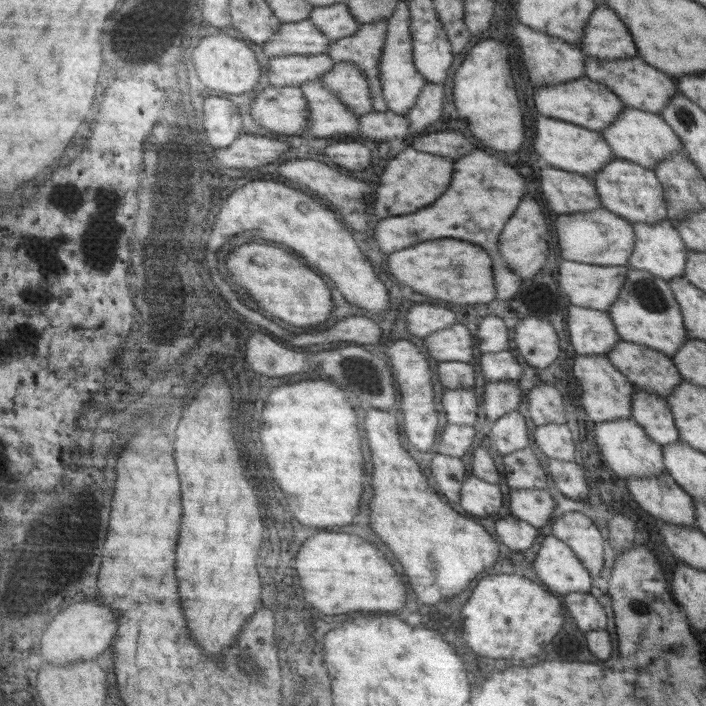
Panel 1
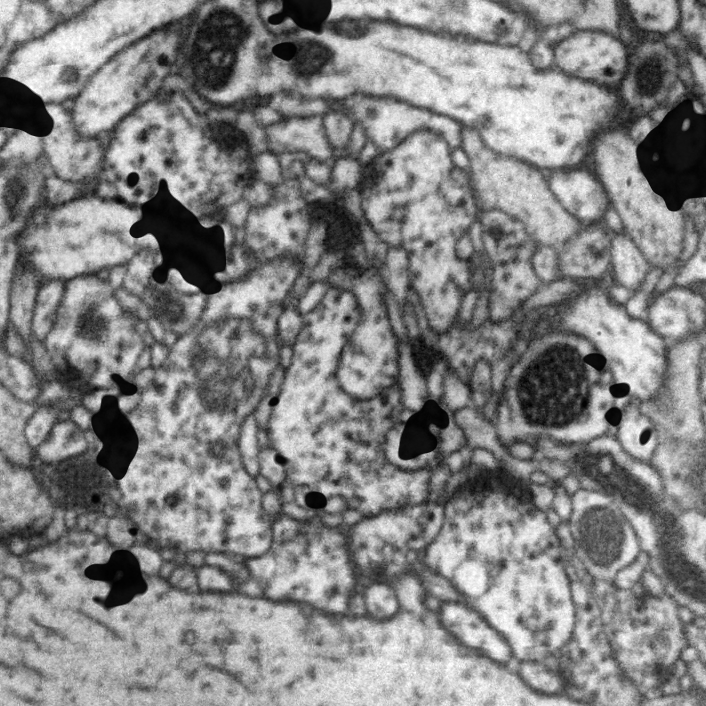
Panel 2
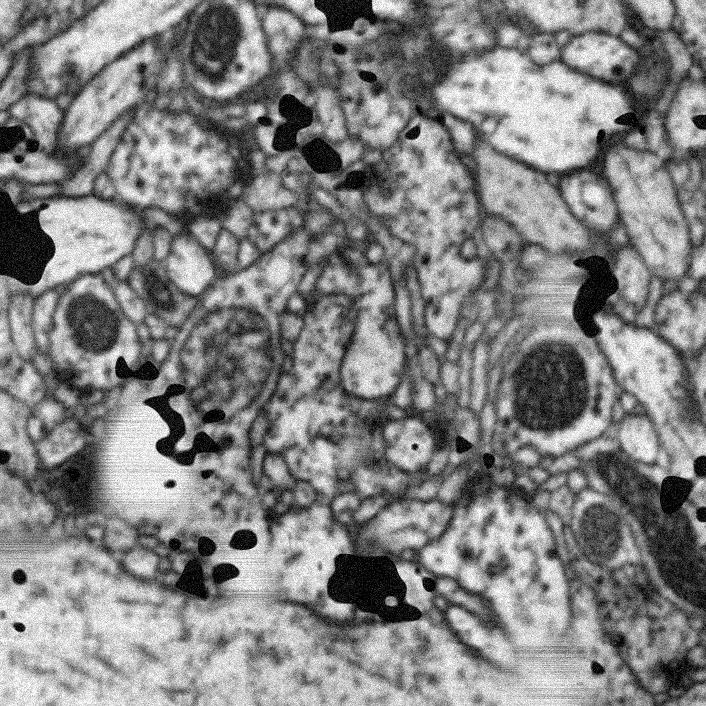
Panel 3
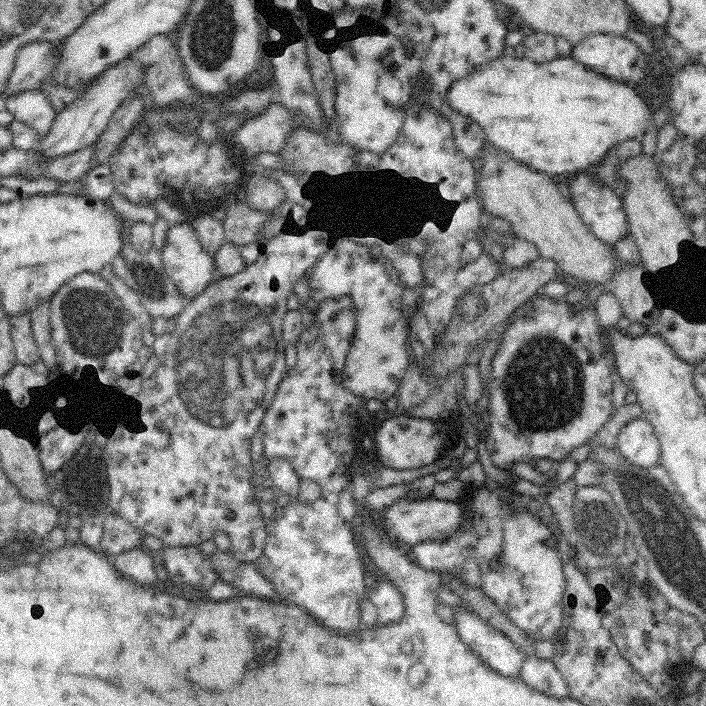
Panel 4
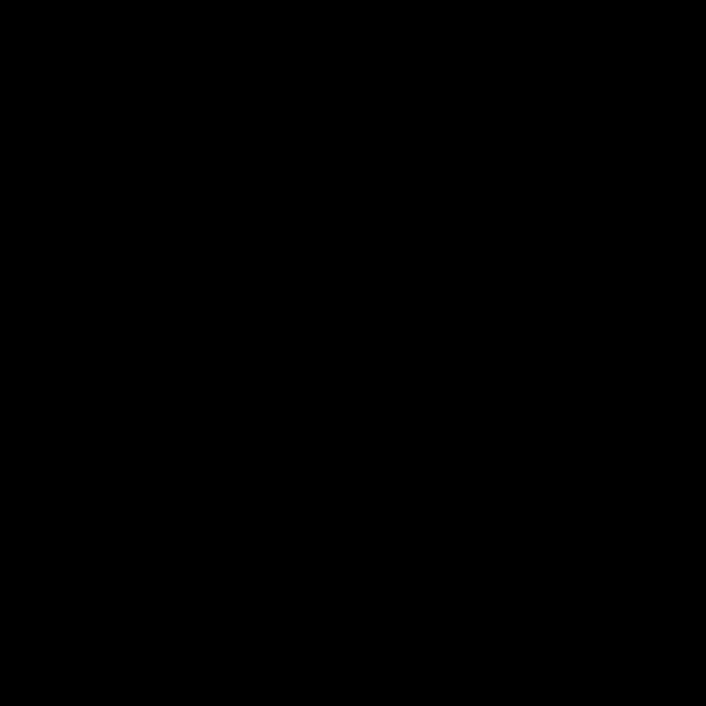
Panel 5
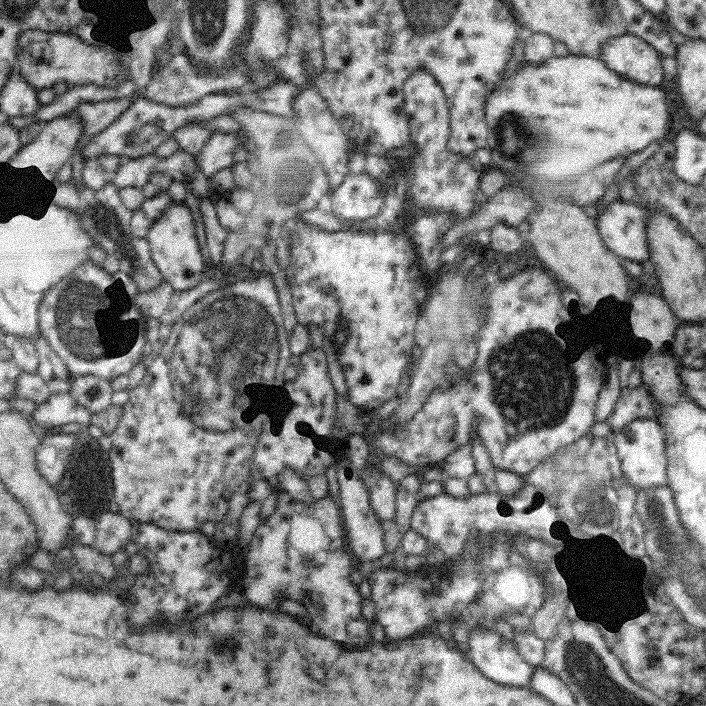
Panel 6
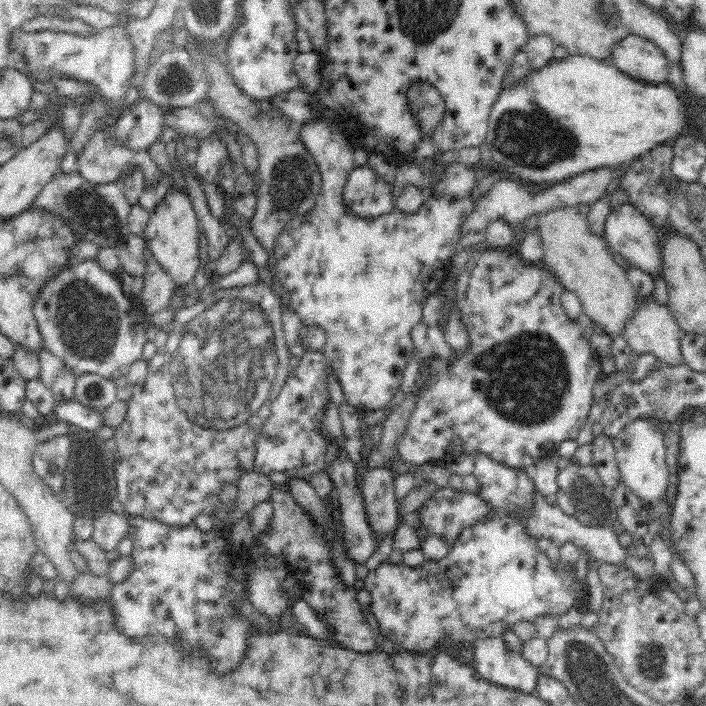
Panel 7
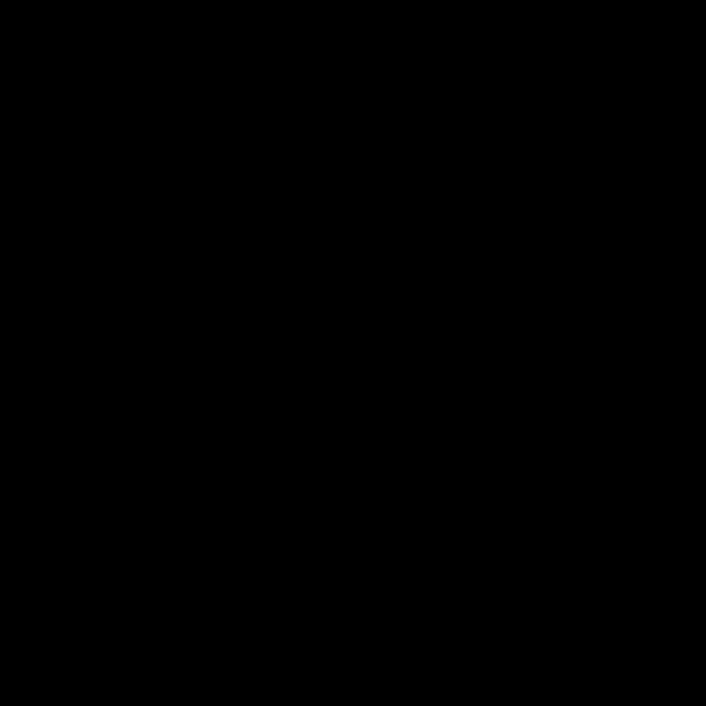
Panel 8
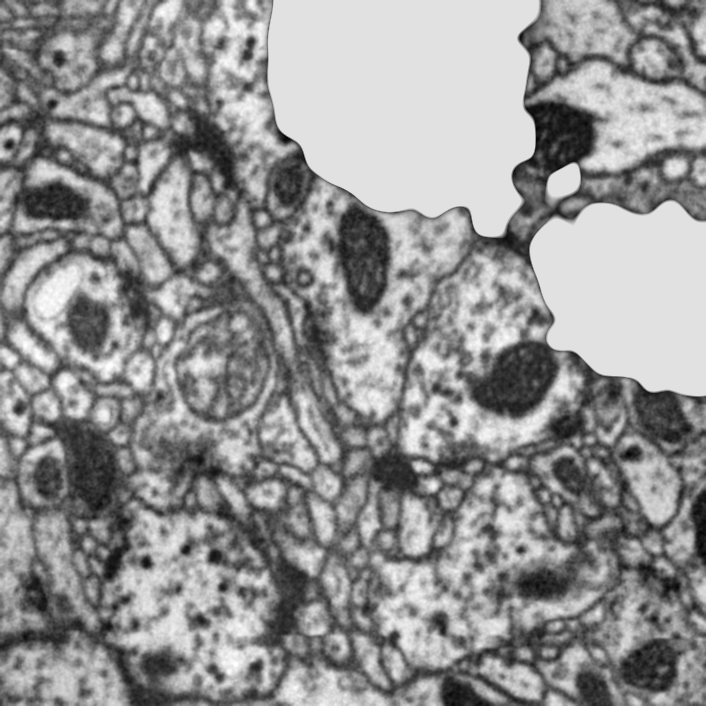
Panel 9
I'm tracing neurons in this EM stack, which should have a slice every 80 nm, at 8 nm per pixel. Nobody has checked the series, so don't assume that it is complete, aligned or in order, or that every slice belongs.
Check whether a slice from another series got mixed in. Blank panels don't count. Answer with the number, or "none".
1

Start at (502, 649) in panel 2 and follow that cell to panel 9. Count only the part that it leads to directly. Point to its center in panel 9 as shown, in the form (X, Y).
(520, 680)

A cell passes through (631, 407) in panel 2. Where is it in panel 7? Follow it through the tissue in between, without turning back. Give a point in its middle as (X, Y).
(640, 452)

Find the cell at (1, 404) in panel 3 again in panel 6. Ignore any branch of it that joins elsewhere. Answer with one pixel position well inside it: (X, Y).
(12, 446)

